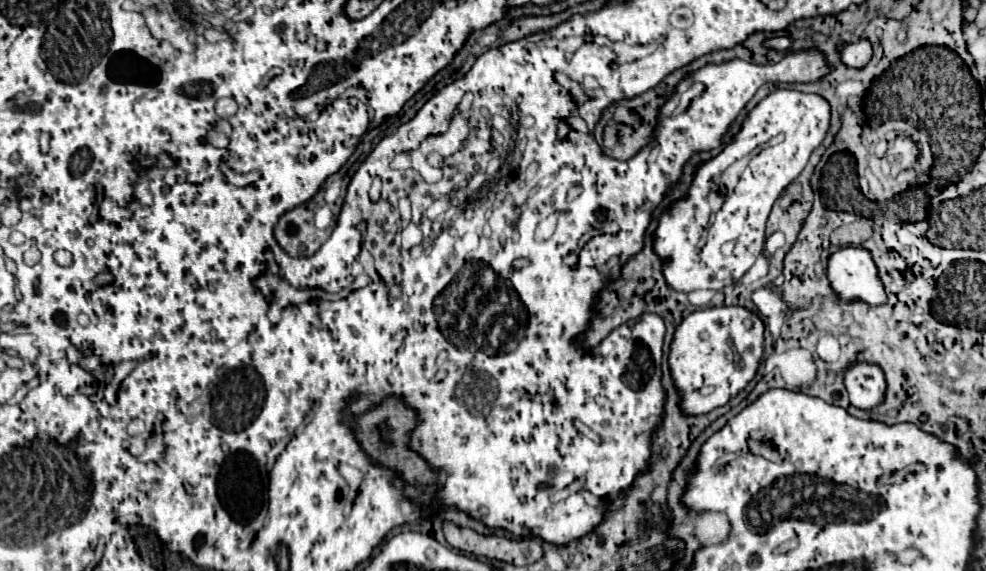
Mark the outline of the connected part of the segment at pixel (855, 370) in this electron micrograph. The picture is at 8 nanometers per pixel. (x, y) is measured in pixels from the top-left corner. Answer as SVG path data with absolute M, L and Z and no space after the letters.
M856 362L844 372L844 386L850 396L850 404L860 410L872 410L884 402L886 378L878 364Z

